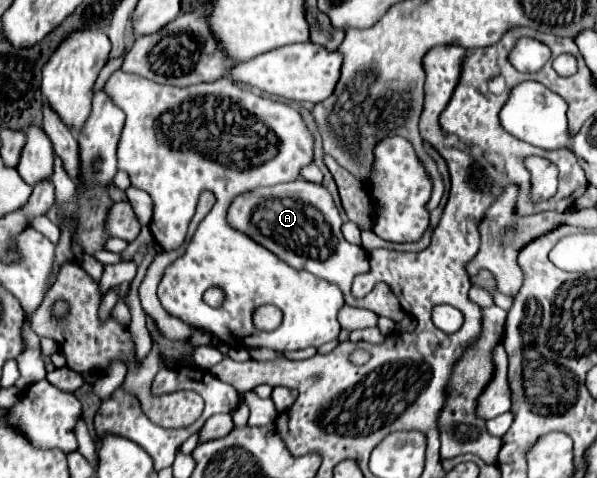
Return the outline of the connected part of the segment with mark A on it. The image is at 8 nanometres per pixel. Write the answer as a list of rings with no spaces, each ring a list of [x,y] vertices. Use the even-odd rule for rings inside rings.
[[[300,178],[294,182],[244,192],[232,200],[226,220],[230,226],[234,226],[234,230],[244,232],[254,242],[284,260],[288,266],[312,272],[314,276],[336,284],[342,290],[346,304],[372,310],[376,316],[390,318],[392,322],[400,322],[406,315],[386,284],[376,284],[376,288],[372,288],[372,292],[368,292],[364,298],[354,298],[350,294],[354,276],[370,272],[368,254],[362,246],[354,246],[342,236],[342,220],[338,208],[322,184],[312,184]]]

